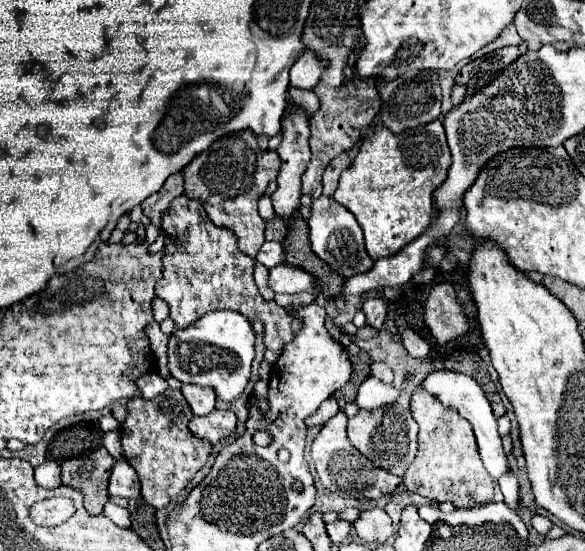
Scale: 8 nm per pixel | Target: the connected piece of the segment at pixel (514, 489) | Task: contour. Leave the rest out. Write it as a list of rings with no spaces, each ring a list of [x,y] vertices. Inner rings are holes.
[[[432,371],[422,379],[422,389],[428,391],[430,395],[434,395],[444,407],[448,409],[456,409],[456,413],[460,417],[464,417],[466,421],[470,421],[470,425],[474,427],[476,433],[476,441],[478,441],[478,449],[480,449],[480,457],[484,461],[484,467],[488,469],[488,473],[498,481],[500,491],[504,495],[504,503],[512,509],[518,511],[520,509],[520,485],[518,485],[518,477],[516,473],[510,469],[508,465],[508,455],[502,447],[502,439],[498,435],[498,425],[496,425],[496,417],[492,413],[492,407],[484,395],[484,391],[480,389],[480,385],[462,373],[452,373],[452,371]]]

